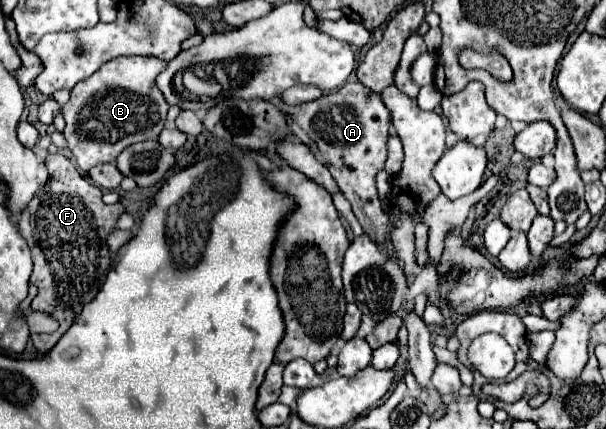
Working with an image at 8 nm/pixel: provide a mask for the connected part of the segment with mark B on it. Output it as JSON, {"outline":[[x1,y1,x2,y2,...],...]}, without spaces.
{"outline":[[118,56,110,62,106,62,98,72,94,72,90,78,82,80,78,86,72,88,70,100,62,108,62,116,66,120,64,136,68,140,68,146,78,162,78,166,88,172,90,168,98,164,116,162,118,154,134,144,144,140,158,140,160,130,164,128,166,114,168,114,168,102,164,94,156,86,156,76,166,68,166,60,154,58,154,56]]}

